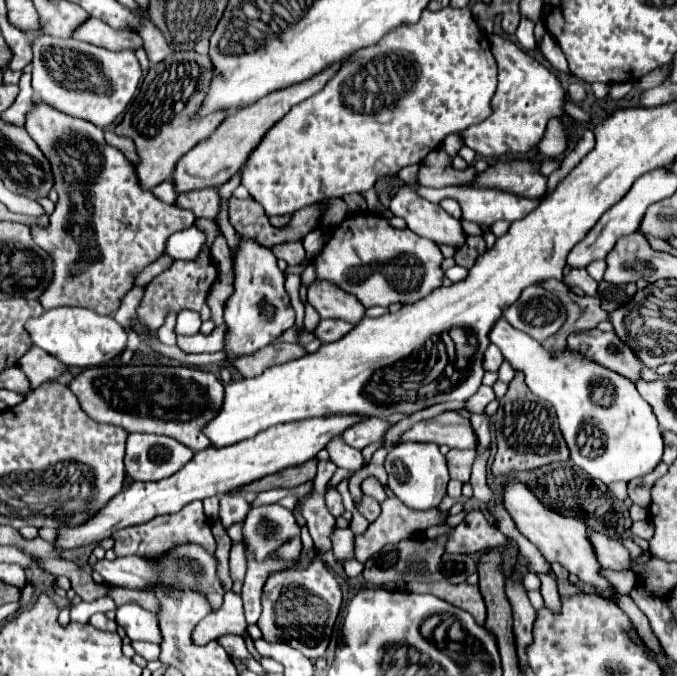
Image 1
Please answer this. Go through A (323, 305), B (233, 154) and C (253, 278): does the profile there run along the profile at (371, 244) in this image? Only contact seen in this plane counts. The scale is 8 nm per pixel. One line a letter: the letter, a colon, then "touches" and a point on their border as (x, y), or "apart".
A: touches (343, 290)
B: apart
C: apart

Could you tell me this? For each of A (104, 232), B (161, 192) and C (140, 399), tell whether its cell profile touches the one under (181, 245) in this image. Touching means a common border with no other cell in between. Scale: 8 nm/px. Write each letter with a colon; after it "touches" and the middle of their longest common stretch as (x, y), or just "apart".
A: touches (173, 233)
B: apart
C: apart

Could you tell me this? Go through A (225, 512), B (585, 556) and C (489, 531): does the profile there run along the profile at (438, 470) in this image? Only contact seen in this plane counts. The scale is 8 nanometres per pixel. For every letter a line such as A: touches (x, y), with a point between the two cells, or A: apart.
A: apart
B: apart
C: apart

